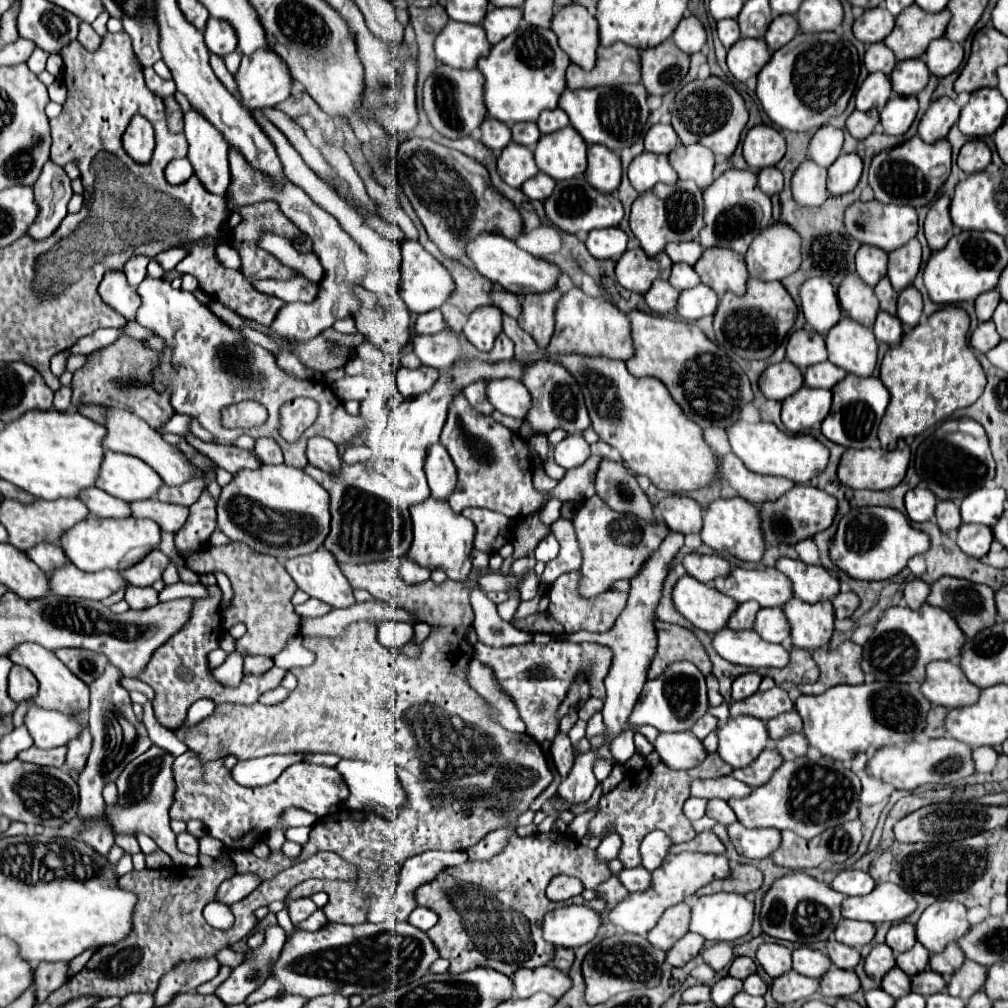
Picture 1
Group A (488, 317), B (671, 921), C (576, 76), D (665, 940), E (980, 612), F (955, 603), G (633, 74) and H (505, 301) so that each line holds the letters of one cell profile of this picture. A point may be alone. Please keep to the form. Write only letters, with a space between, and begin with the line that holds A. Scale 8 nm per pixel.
A
B D
C G
E F
H

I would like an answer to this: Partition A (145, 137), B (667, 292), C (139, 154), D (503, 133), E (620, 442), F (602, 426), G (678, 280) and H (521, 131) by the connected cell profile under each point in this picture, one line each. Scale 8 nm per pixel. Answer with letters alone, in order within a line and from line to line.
A C
B
D
E F
G
H

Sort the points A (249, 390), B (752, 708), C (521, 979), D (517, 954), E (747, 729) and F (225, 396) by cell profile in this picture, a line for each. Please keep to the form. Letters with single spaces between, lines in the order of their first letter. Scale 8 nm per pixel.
A F
B
C
D
E

